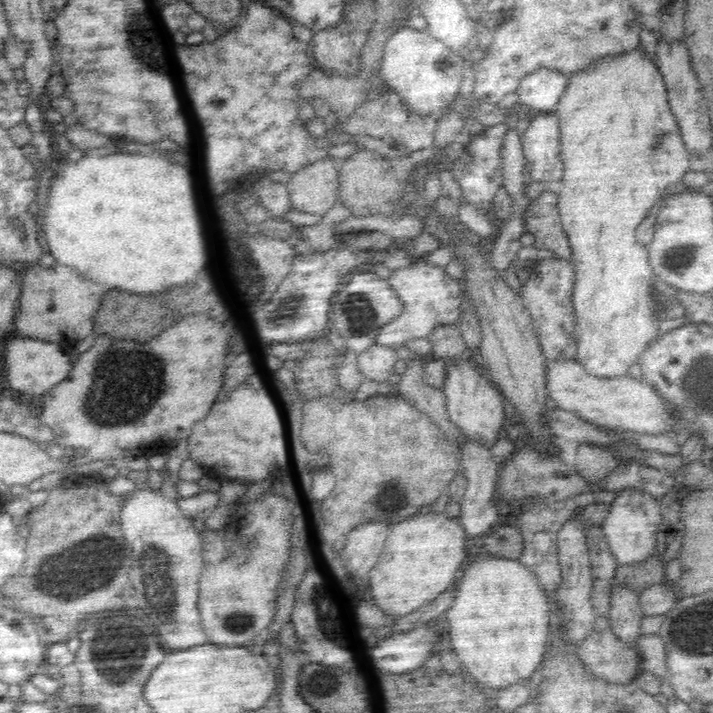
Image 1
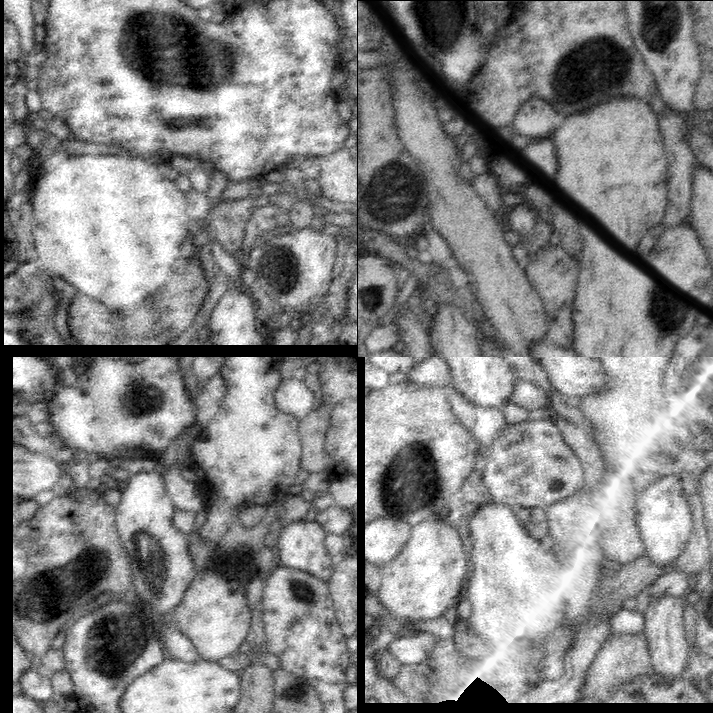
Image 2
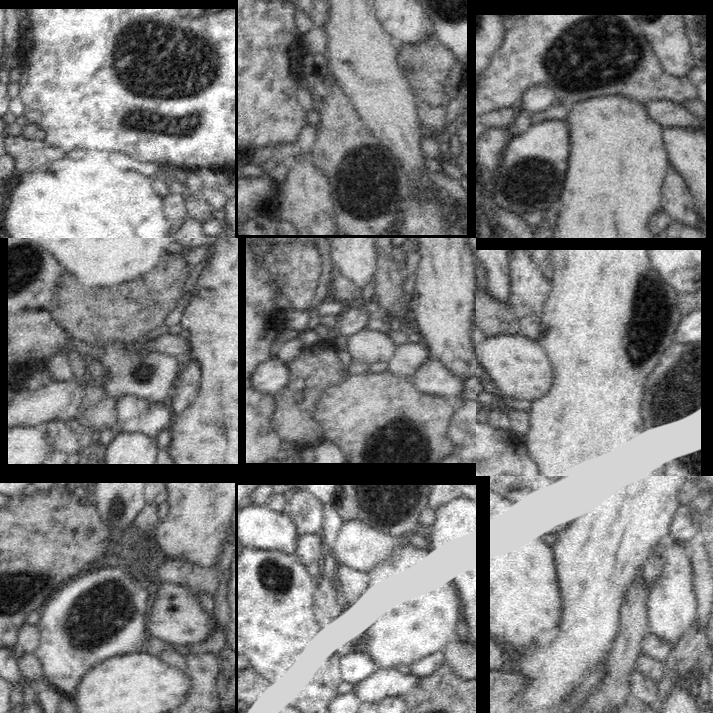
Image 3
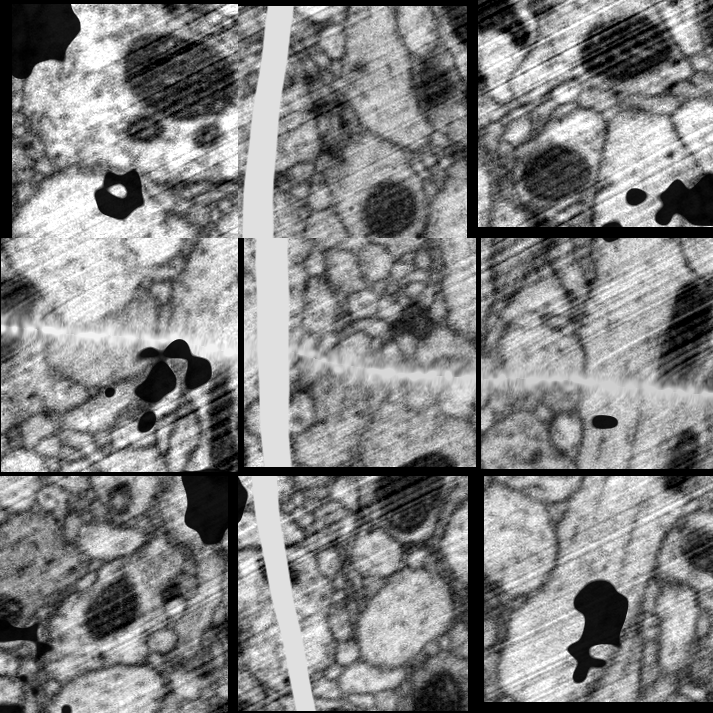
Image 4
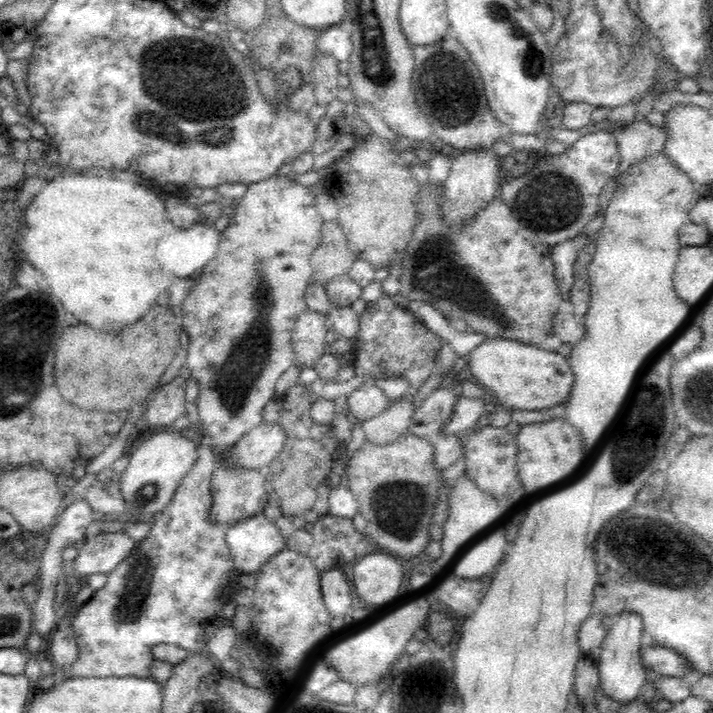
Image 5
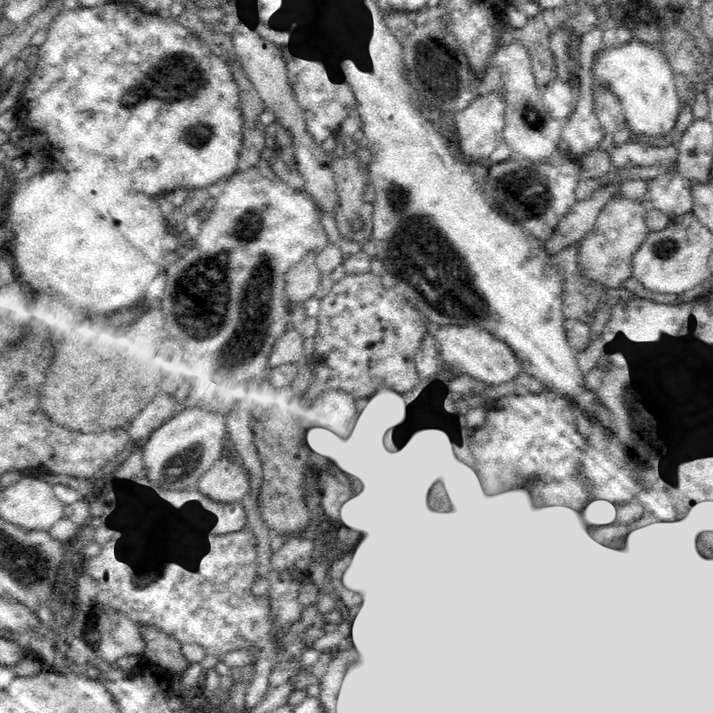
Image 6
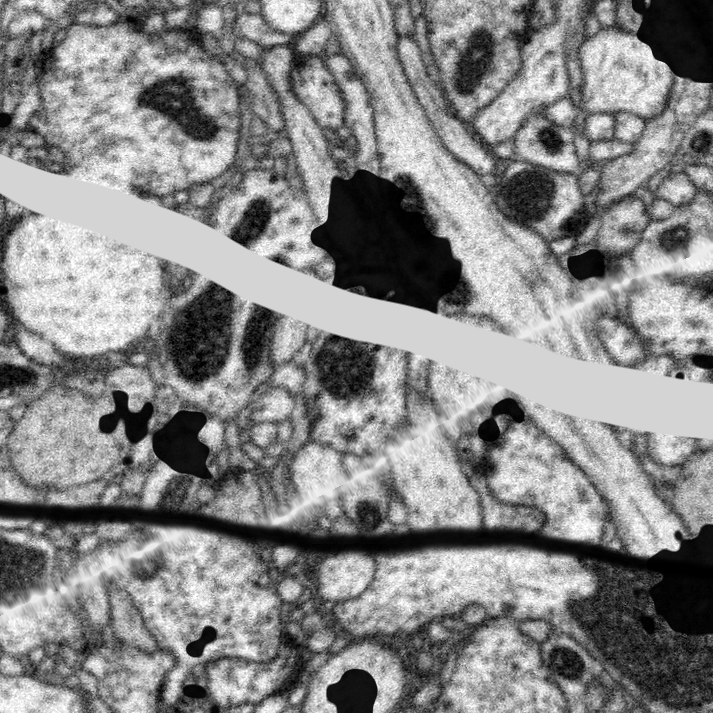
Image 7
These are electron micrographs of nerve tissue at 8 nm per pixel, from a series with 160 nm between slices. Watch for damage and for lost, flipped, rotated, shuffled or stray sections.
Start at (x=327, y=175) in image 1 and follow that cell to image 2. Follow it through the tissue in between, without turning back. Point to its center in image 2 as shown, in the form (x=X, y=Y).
(x=341, y=179)

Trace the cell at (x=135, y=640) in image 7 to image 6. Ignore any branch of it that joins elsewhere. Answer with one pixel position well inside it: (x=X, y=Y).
(x=161, y=649)

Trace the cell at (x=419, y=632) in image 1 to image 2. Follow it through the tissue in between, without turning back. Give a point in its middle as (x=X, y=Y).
(x=412, y=650)

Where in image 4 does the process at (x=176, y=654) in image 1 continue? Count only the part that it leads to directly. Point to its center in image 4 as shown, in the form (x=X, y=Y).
(x=105, y=707)

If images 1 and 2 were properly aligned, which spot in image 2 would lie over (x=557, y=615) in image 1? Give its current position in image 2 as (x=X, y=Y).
(x=589, y=586)

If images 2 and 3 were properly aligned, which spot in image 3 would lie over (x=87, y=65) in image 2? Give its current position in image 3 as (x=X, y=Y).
(x=75, y=74)

